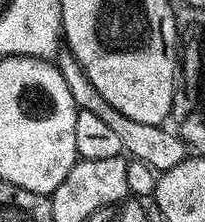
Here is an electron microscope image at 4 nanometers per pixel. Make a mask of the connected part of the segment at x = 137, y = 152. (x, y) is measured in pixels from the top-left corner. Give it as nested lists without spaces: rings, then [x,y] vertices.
[[[59,53],[56,65],[64,76],[64,84],[68,84],[68,92],[72,92],[72,100],[77,104],[78,109],[92,112],[95,116],[100,116],[100,120],[105,120],[116,131],[116,137],[119,138],[123,151],[130,158],[148,164],[155,172],[161,172],[168,168],[176,168],[176,164],[180,164],[188,157],[188,147],[178,132],[173,129],[172,131],[166,130],[165,125],[140,124],[140,120],[132,120],[128,116],[124,116],[124,112],[116,112],[116,108],[112,108],[112,104],[108,104],[108,100],[104,100],[104,96],[100,96],[100,92],[96,92],[92,80],[88,80],[82,66],[74,59],[73,54]]]

